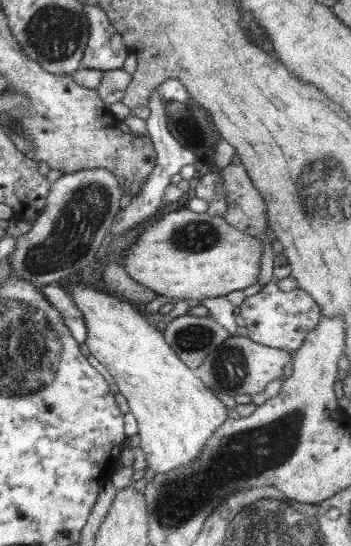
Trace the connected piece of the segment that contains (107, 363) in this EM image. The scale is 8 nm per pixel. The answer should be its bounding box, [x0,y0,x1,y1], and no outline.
[69,277,232,474]

